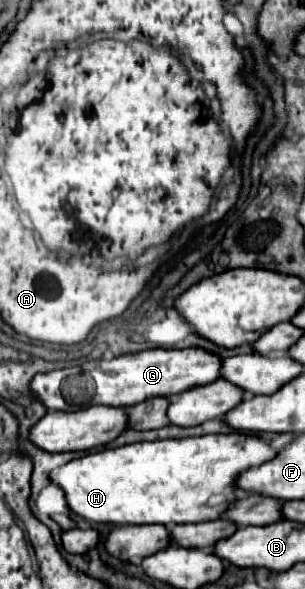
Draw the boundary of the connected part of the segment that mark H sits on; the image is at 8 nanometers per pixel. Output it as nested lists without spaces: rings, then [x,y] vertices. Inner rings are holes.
[[[244,433],[142,441],[74,459],[52,471],[50,481],[64,491],[68,507],[86,521],[118,525],[200,523],[218,519],[230,507],[234,479],[242,471],[274,455],[270,445]]]

